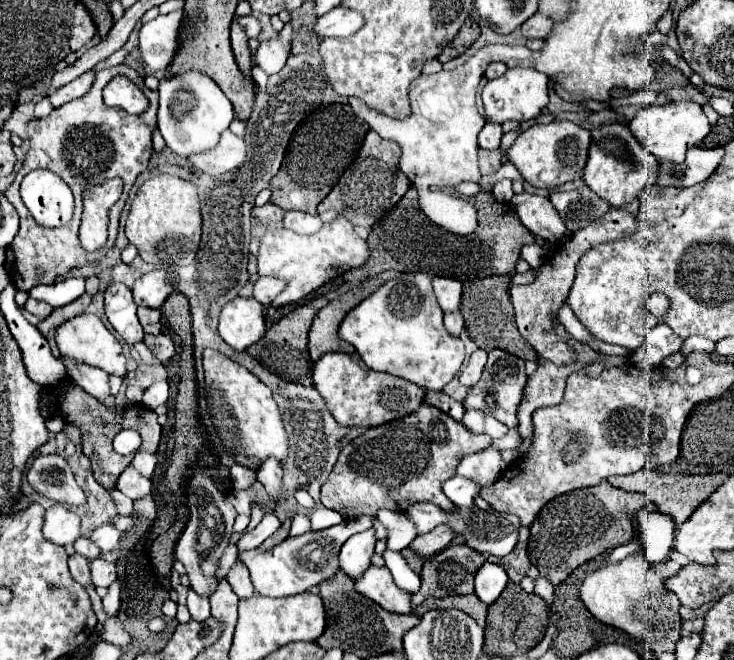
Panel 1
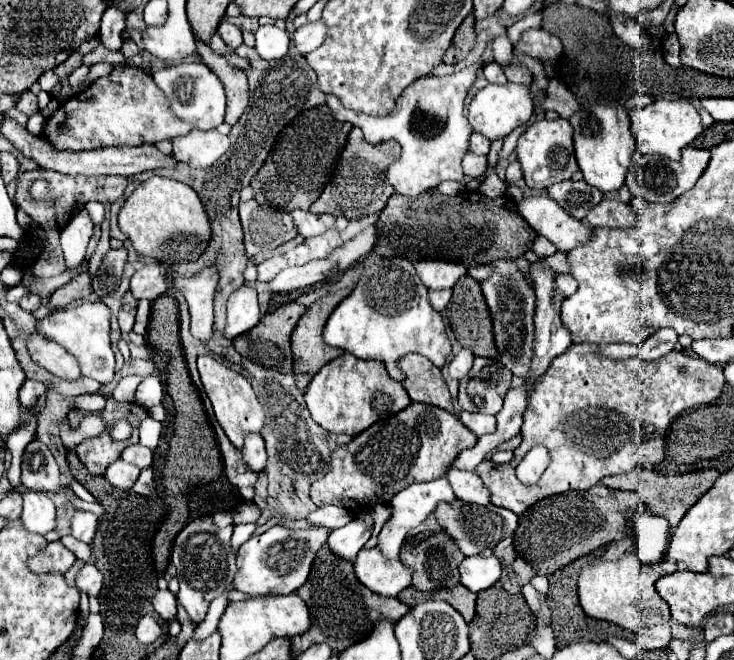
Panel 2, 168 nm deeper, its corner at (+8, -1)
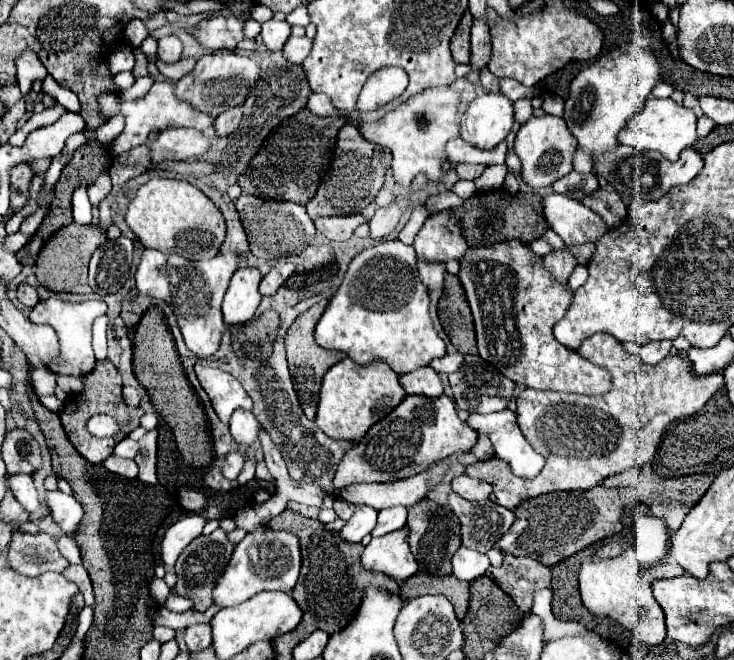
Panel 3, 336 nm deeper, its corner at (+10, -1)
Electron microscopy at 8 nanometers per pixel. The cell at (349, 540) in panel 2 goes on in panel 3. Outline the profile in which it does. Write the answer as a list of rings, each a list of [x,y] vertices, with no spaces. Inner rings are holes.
[[[358,505],[352,519],[342,527],[340,537],[346,543],[360,543],[364,539],[364,535],[372,533],[372,529],[376,527],[376,511],[372,507],[366,505]]]

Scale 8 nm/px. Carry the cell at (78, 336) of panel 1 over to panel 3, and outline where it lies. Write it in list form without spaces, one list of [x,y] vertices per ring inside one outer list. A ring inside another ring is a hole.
[[[52,295],[46,301],[40,301],[32,313],[30,313],[30,321],[32,323],[48,323],[60,341],[60,357],[50,365],[50,369],[54,373],[60,375],[74,375],[74,377],[84,377],[88,375],[94,365],[96,365],[96,357],[92,351],[92,323],[96,317],[104,315],[108,309],[108,305],[104,301],[98,299],[90,299],[90,301],[82,301],[82,303],[70,303],[58,295]]]

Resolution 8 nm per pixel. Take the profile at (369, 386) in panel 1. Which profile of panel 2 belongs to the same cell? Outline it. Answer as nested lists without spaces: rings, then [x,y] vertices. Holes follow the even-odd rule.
[[[342,353],[338,359],[324,365],[308,385],[304,399],[308,403],[312,419],[332,431],[356,437],[376,421],[390,417],[410,405],[410,397],[402,383],[394,381],[384,363],[370,359],[356,359],[352,353]]]

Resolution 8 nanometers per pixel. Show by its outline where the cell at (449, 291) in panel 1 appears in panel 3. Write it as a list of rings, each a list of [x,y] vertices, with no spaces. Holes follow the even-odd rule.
[[[446,211],[430,215],[416,235],[414,241],[416,257],[426,263],[446,263],[450,259],[458,261],[466,255],[466,243],[462,243],[462,235],[458,235],[458,227]]]

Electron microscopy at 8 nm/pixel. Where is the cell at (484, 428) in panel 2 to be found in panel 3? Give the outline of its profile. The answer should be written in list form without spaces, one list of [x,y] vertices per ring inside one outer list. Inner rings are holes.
[[[502,409],[488,415],[470,415],[466,423],[492,441],[496,457],[506,461],[516,477],[534,479],[542,471],[546,459],[524,439],[514,411]]]

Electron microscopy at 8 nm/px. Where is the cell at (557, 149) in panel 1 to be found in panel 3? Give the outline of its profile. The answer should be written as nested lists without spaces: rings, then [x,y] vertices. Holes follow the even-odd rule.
[[[544,115],[544,117],[532,117],[528,123],[520,127],[514,141],[514,151],[522,161],[524,183],[530,187],[548,187],[572,171],[576,143],[562,117]]]

